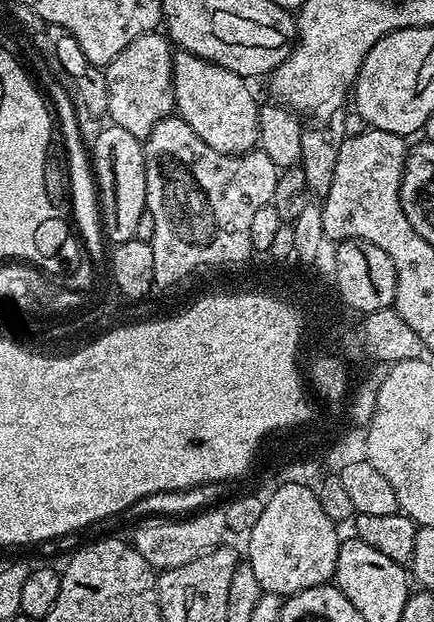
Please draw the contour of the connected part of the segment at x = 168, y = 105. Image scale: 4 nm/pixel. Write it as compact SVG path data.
M155 30L148 34L140 34L140 38L132 38L112 63L106 65L106 85L108 86L108 110L106 116L109 123L120 130L128 130L128 134L145 138L150 131L175 111L174 106L174 57L172 44L161 31Z

